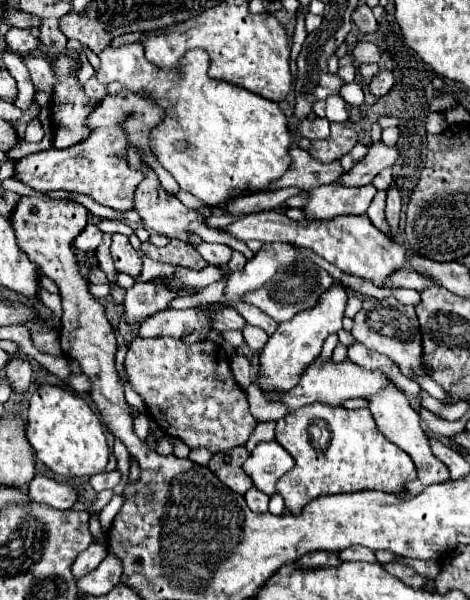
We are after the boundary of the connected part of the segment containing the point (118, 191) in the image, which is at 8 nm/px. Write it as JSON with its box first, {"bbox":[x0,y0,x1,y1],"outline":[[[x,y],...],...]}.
{"bbox":[16,89,164,211],"outline":[[[122,89],[116,95],[104,97],[88,115],[88,129],[92,129],[92,133],[84,141],[68,149],[48,149],[20,159],[16,163],[16,177],[42,193],[52,189],[76,191],[116,211],[128,211],[132,209],[132,195],[138,183],[146,177],[144,171],[130,169],[126,159],[128,145],[140,155],[154,155],[150,147],[150,129],[160,125],[162,119],[164,109],[150,95]]]}

